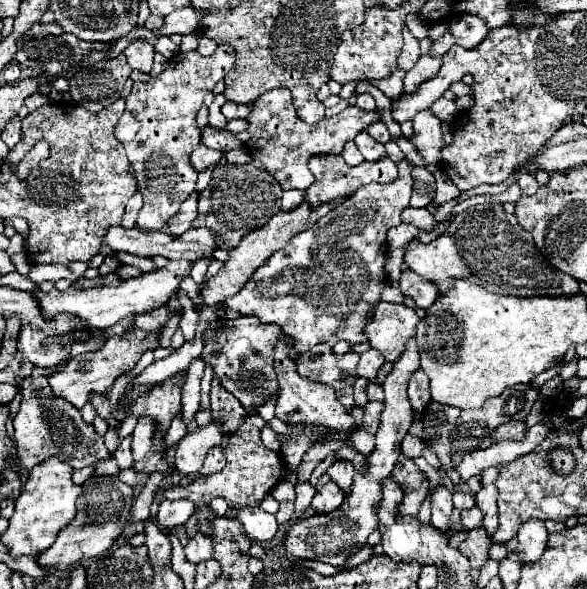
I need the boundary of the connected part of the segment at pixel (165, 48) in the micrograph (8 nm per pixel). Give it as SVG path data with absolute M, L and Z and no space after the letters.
M160 37L154 49L156 49L158 53L162 53L164 57L174 57L174 55L178 55L178 53L180 53L178 45L176 45L176 43L172 43L168 37Z

